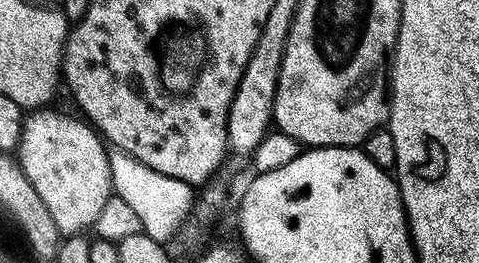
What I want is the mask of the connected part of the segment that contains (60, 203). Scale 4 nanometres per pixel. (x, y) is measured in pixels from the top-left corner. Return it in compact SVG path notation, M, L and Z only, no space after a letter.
M35 108L24 117L23 131L17 147L17 161L24 176L41 196L42 203L59 229L60 235L81 234L90 231L101 215L105 202L112 196L109 150L94 126L82 117L70 118L55 108Z

